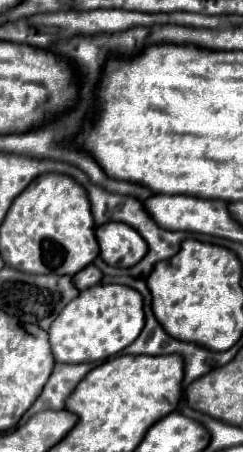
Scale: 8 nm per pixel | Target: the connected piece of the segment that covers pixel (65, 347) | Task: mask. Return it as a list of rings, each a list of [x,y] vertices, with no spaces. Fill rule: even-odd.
[[[96,284],[88,290],[82,290],[52,322],[48,336],[50,348],[56,362],[80,364],[80,362],[98,362],[114,356],[116,352],[130,346],[144,326],[142,296],[120,284]]]

